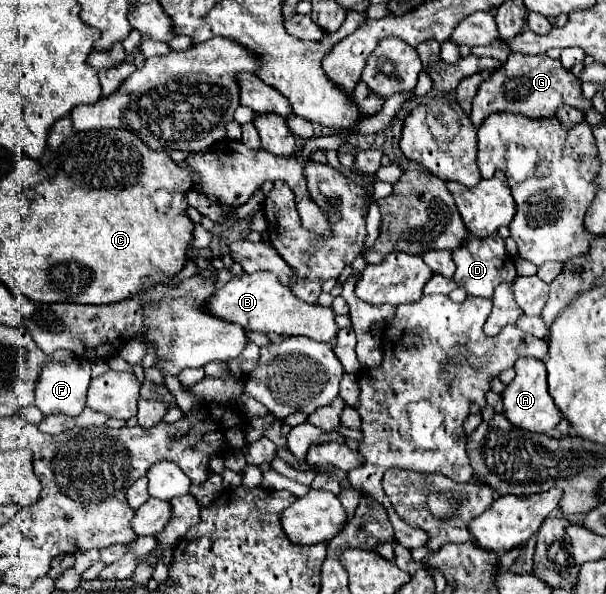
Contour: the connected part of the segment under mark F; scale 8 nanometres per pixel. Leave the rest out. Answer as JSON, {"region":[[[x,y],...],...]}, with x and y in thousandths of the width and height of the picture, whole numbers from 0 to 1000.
{"region":[[[120,604],[114,611],[78,611],[68,625],[68,638],[58,655],[58,682],[74,699],[101,695],[111,702],[127,702],[140,685],[147,641],[150,641],[150,611],[137,604]]]}

